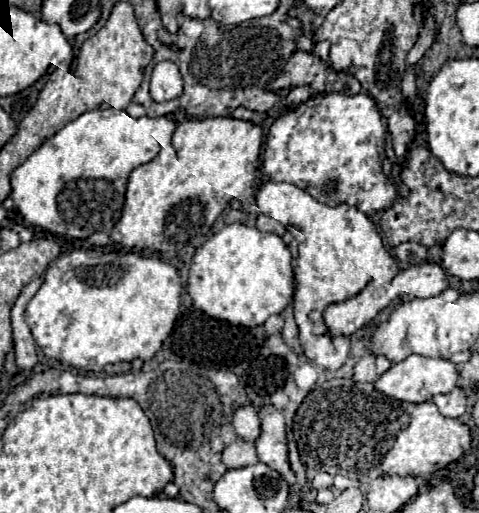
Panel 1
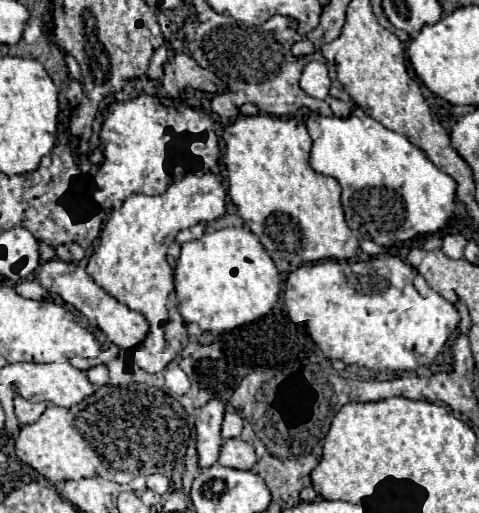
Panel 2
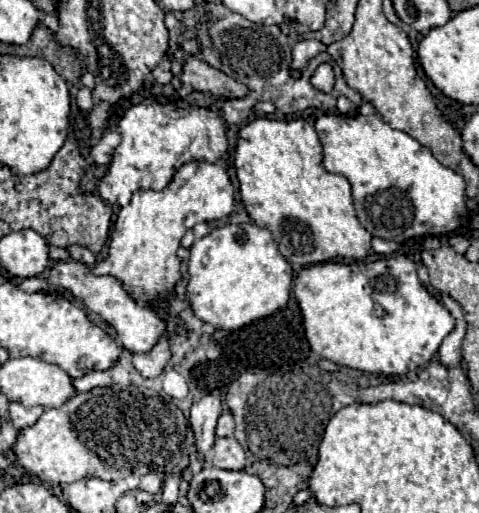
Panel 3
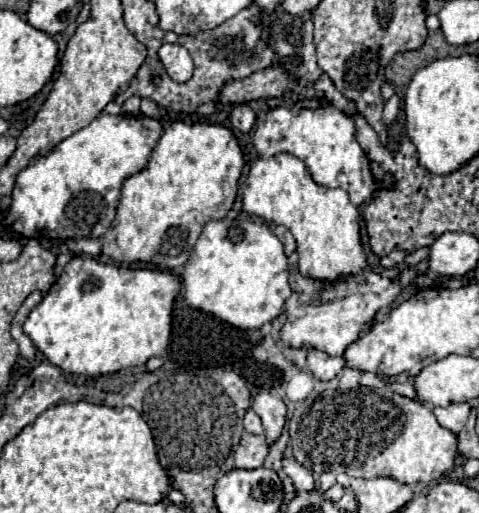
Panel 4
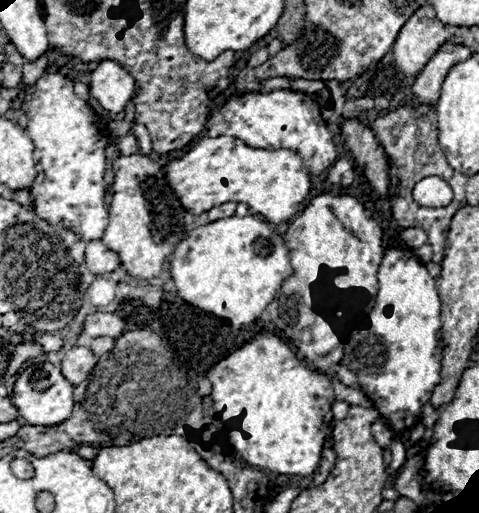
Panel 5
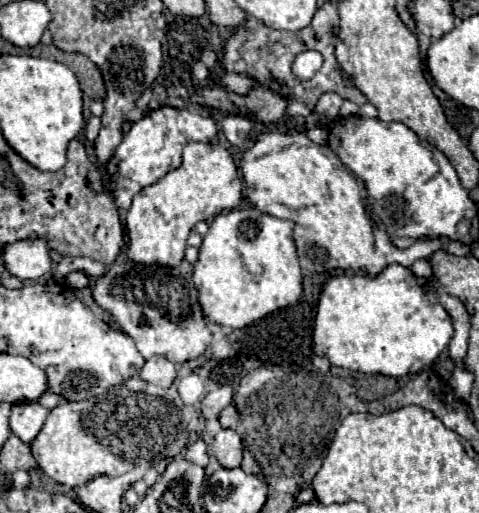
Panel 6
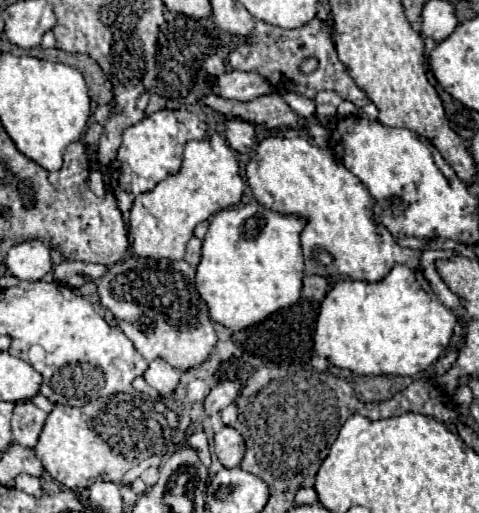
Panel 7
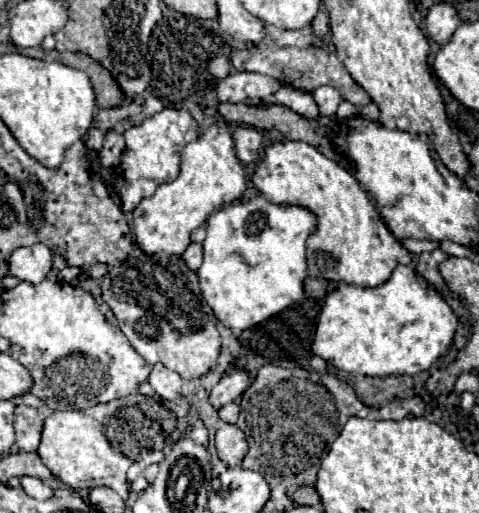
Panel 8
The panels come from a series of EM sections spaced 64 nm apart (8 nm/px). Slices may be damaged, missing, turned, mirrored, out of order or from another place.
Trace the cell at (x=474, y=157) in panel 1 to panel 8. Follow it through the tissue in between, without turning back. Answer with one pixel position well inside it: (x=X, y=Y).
(x=48, y=106)

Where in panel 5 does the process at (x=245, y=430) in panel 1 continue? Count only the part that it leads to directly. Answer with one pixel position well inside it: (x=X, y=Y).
(x=103, y=345)

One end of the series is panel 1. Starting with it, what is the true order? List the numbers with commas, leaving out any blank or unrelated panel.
1, 2, 3, 4, 5, 6, 7, 8

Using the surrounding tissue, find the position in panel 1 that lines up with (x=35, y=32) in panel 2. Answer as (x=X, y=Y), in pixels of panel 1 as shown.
(x=444, y=35)

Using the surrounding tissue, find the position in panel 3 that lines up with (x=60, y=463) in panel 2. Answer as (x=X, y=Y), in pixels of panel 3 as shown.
(x=53, y=465)

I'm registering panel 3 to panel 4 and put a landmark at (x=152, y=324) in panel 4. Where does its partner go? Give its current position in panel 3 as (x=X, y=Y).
(x=326, y=324)

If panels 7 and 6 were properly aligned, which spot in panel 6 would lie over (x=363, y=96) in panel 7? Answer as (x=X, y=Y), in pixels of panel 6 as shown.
(x=363, y=96)

